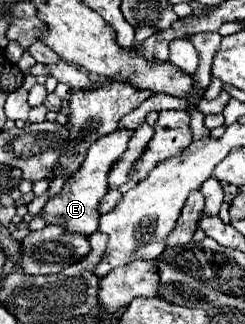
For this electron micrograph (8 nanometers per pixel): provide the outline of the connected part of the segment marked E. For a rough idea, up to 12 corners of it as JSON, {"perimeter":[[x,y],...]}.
{"perimeter":[[131,129],[103,135],[41,211],[47,225],[89,237],[109,167]]}

